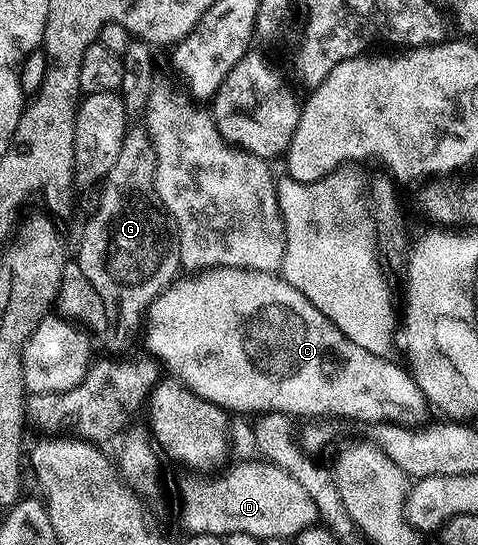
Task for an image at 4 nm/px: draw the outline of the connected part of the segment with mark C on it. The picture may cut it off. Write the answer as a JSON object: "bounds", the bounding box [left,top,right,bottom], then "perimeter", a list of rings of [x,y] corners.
{"bounds":[144,268,431,426],"perimeter":[[[207,268],[198,271],[196,274],[189,274],[184,278],[178,278],[163,289],[153,299],[153,303],[147,309],[147,323],[144,325],[145,340],[149,343],[148,355],[152,359],[165,364],[170,368],[172,375],[186,388],[192,392],[199,392],[207,402],[217,404],[220,408],[233,412],[253,412],[252,414],[264,414],[267,412],[281,412],[290,418],[297,416],[309,416],[305,418],[333,418],[329,416],[342,416],[345,420],[362,420],[366,426],[375,424],[408,424],[410,426],[421,426],[429,419],[431,405],[426,400],[421,387],[414,382],[409,374],[408,367],[396,364],[389,360],[388,355],[380,356],[371,354],[371,350],[363,350],[356,342],[351,342],[339,326],[332,324],[322,312],[316,308],[306,296],[295,286],[291,286],[277,272],[260,272],[254,268]]]}

